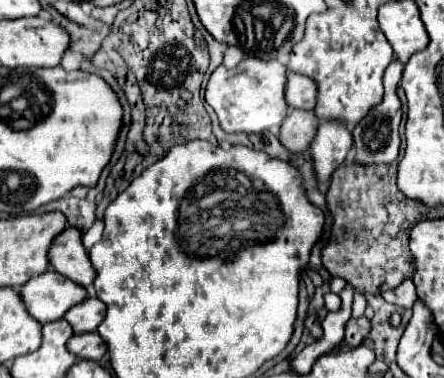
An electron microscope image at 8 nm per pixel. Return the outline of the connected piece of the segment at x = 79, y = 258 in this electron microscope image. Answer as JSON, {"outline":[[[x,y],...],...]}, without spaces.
{"outline":[[[66,228],[52,242],[50,264],[56,268],[56,272],[80,286],[88,286],[96,278],[90,256],[82,244],[82,234],[74,228]]]}

